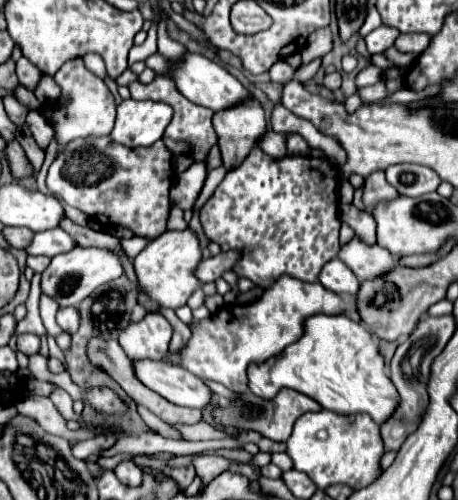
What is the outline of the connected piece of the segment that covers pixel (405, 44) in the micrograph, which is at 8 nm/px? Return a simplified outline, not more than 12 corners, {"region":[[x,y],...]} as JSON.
{"region":[[428,33],[398,35],[400,53],[422,53],[430,45]]}

